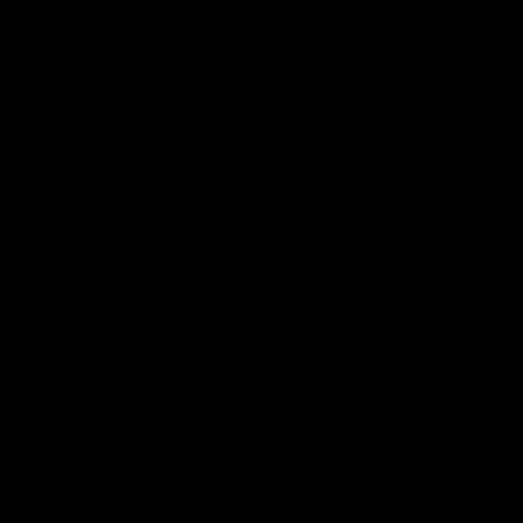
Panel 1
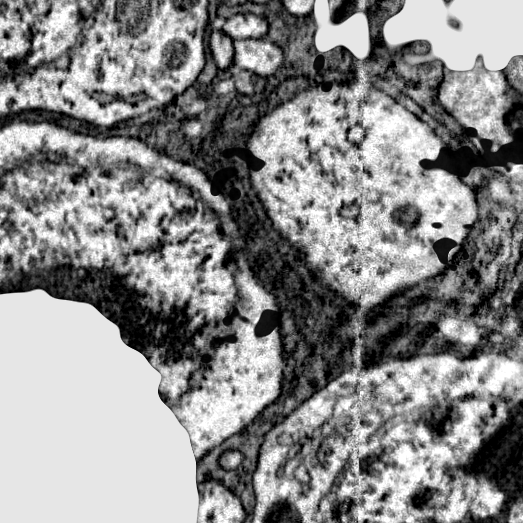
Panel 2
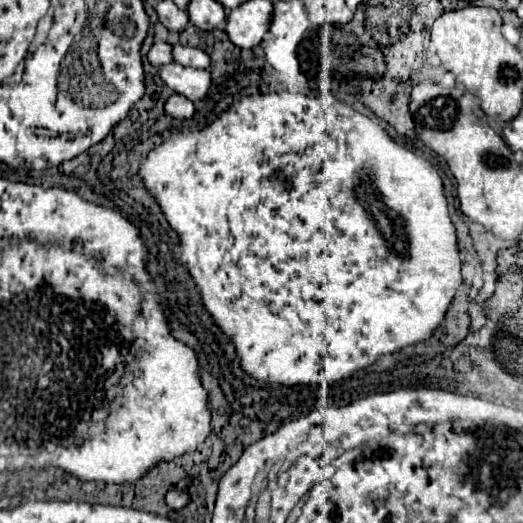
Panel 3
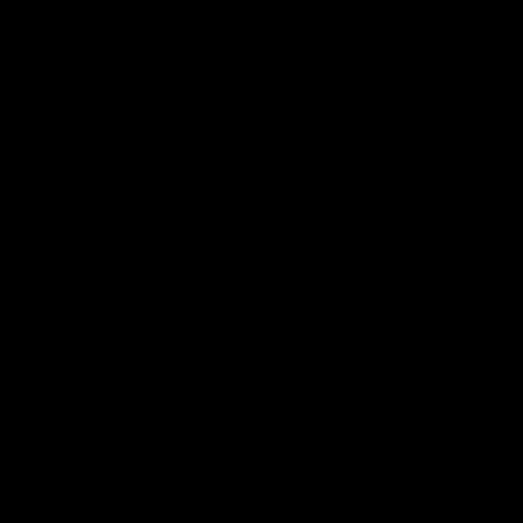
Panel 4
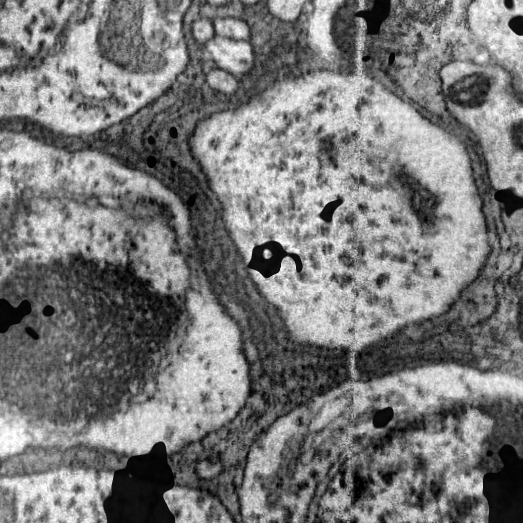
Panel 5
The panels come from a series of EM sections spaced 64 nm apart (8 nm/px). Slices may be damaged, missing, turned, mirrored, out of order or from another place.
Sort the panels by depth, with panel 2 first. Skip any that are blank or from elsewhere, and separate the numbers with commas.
2, 5, 3

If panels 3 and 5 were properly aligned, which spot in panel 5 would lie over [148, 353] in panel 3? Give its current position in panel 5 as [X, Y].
[177, 322]

